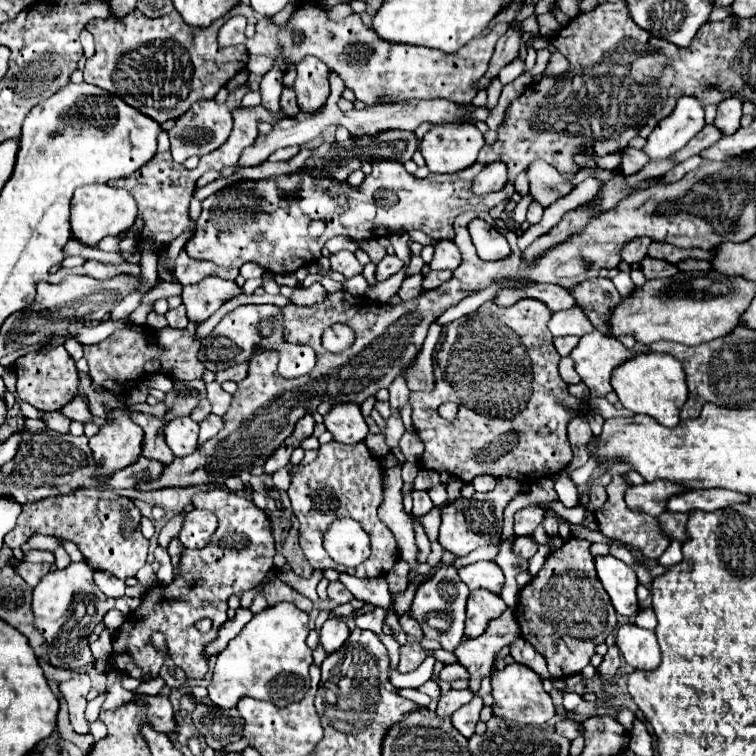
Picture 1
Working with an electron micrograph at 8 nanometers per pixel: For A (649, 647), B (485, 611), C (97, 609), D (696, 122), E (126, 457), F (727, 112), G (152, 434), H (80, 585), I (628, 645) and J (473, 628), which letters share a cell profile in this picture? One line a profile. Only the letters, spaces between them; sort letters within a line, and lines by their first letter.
A I
B J
C H
D
E
F
G

